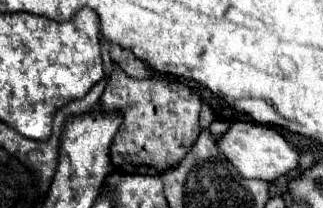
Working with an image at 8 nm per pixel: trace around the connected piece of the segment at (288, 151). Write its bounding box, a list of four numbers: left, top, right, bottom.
[218,122,298,182]

